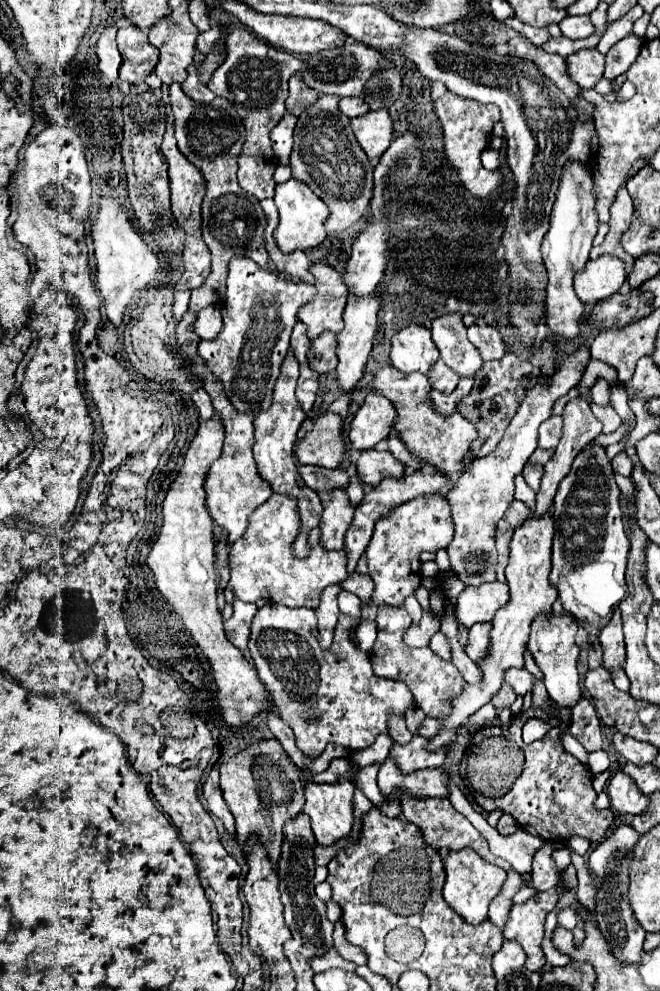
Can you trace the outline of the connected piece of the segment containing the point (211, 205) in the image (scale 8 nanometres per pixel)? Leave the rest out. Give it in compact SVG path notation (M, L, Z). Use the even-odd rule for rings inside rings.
M180 83L170 85L170 105L176 119L176 141L180 153L196 165L206 181L206 195L202 201L202 235L212 253L212 273L210 277L192 291L188 311L198 313L204 307L222 307L226 301L226 275L228 263L232 257L248 257L256 261L262 269L286 277L286 273L278 271L272 265L270 255L264 245L264 231L266 231L266 217L262 211L260 201L244 191L238 185L236 169L238 169L238 155L246 139L246 129L236 115L236 109L226 101L216 97L210 103L194 103L180 87Z

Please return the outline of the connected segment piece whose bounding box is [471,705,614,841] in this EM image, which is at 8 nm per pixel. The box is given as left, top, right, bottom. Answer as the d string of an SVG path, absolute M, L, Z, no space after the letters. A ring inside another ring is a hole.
M554 705L554 715L560 719L560 725L558 727L552 727L544 739L540 741L534 741L530 745L526 745L522 739L520 739L520 729L522 725L530 719L530 717L540 717L542 721L548 721L550 719L550 711L546 709L528 709L528 711L522 711L520 715L512 717L512 725L510 729L506 729L504 733L500 727L486 727L478 731L472 738L472 745L480 743L483 739L500 736L501 734L516 743L524 757L526 757L526 763L524 763L524 771L522 771L522 777L516 779L514 787L504 795L504 797L498 797L498 799L490 799L490 797L484 797L480 793L474 795L476 803L486 809L488 813L494 811L496 807L502 809L504 813L510 813L516 823L532 833L532 835L538 835L546 841L568 841L572 837L584 837L588 841L600 841L610 823L612 823L612 811L610 809L596 809L594 807L594 801L596 801L596 791L592 789L592 773L586 769L584 763L580 763L576 757L572 757L564 747L562 747L562 741L560 741L560 735L566 731L568 723L570 723L570 709L556 709Z

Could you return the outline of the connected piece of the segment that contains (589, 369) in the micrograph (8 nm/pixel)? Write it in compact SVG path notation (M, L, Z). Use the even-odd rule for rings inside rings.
M591 358L586 366L580 383L578 383L581 393L580 396L584 397L584 399L590 399L589 390L594 385L597 378L600 377L605 378L610 384L614 379L617 379L617 372L607 363Z

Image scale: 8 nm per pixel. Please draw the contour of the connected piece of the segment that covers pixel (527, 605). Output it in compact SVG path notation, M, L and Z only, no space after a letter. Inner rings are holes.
M546 511L540 517L530 517L526 519L512 537L510 543L510 563L506 567L506 581L510 585L510 601L496 613L496 617L492 619L492 641L490 641L490 655L478 663L478 667L484 671L484 683L482 687L472 687L466 685L464 695L458 695L458 699L454 699L454 711L452 715L448 715L448 719L444 719L444 729L430 739L428 749L438 749L438 747L448 747L454 737L456 737L456 727L460 727L468 715L476 713L482 705L486 705L490 701L492 695L496 695L496 691L502 687L502 673L510 667L524 667L524 651L526 651L526 643L528 643L528 631L530 631L530 623L534 621L534 617L538 613L548 613L552 611L552 605L558 597L556 587L550 583L548 575L550 575L550 561L552 561L552 535L554 535L554 523L552 523L552 511Z

